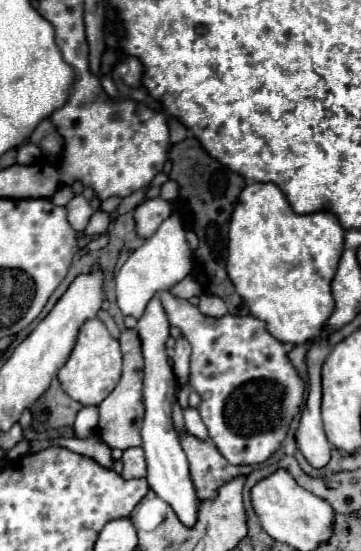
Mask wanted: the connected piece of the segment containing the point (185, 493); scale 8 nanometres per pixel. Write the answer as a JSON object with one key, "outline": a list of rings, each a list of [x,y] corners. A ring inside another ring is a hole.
{"outline":[[[153,297],[143,313],[143,317],[137,323],[137,331],[143,345],[143,357],[145,357],[145,379],[143,379],[143,403],[145,403],[145,419],[143,419],[143,451],[147,461],[147,483],[149,487],[167,501],[183,525],[193,527],[197,521],[197,495],[193,481],[189,477],[189,465],[187,457],[181,449],[179,435],[173,425],[171,417],[171,405],[175,399],[175,377],[173,369],[169,367],[169,355],[165,349],[165,341],[169,337],[169,319],[163,311],[163,305],[159,297]]]}

